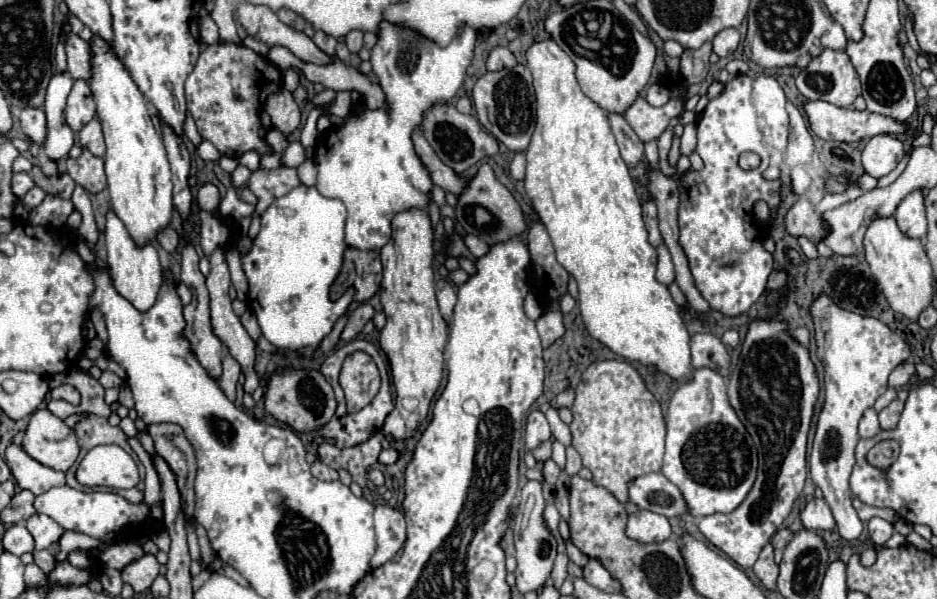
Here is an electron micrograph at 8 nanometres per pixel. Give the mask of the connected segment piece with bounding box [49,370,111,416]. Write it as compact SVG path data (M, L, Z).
M69 370L69 372L57 374L55 378L49 380L51 388L61 386L61 384L71 384L71 386L75 386L81 392L81 404L77 406L79 412L97 414L97 416L109 416L111 414L109 406L103 400L103 396L105 396L103 386L95 378L91 378L87 372Z

